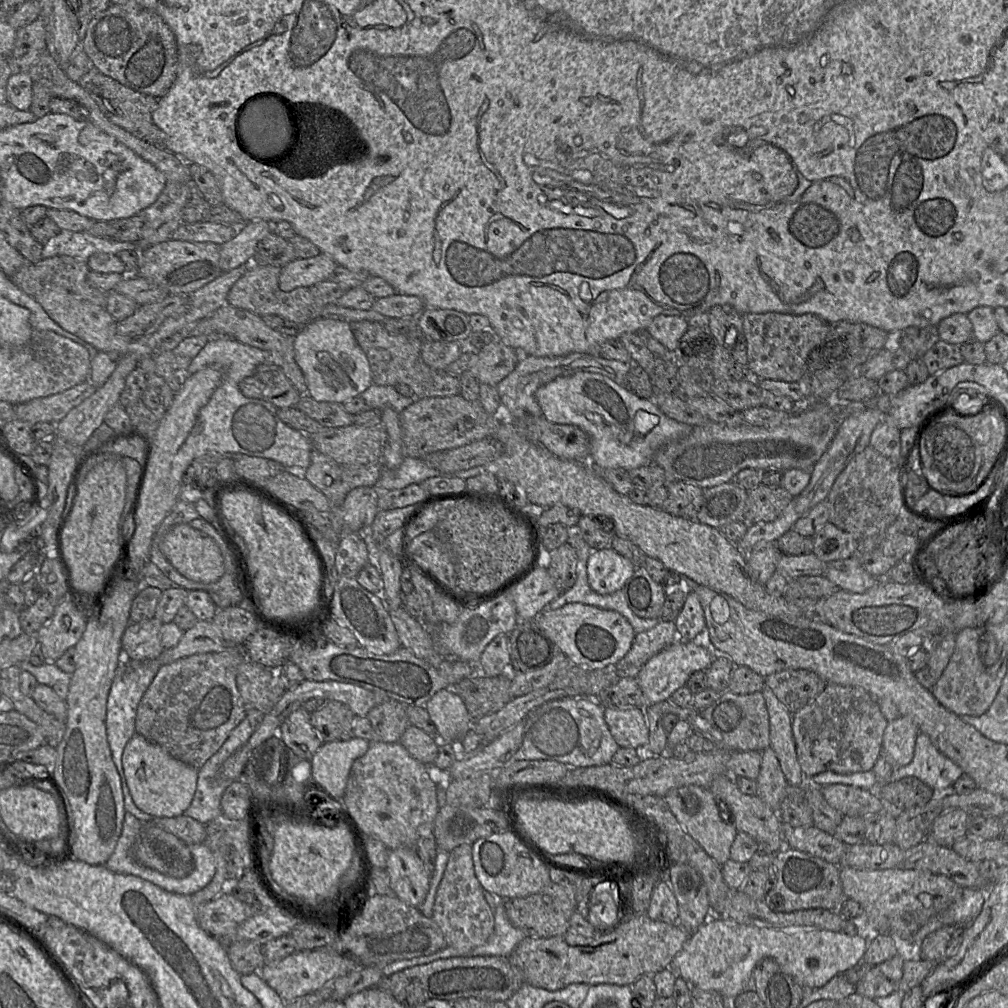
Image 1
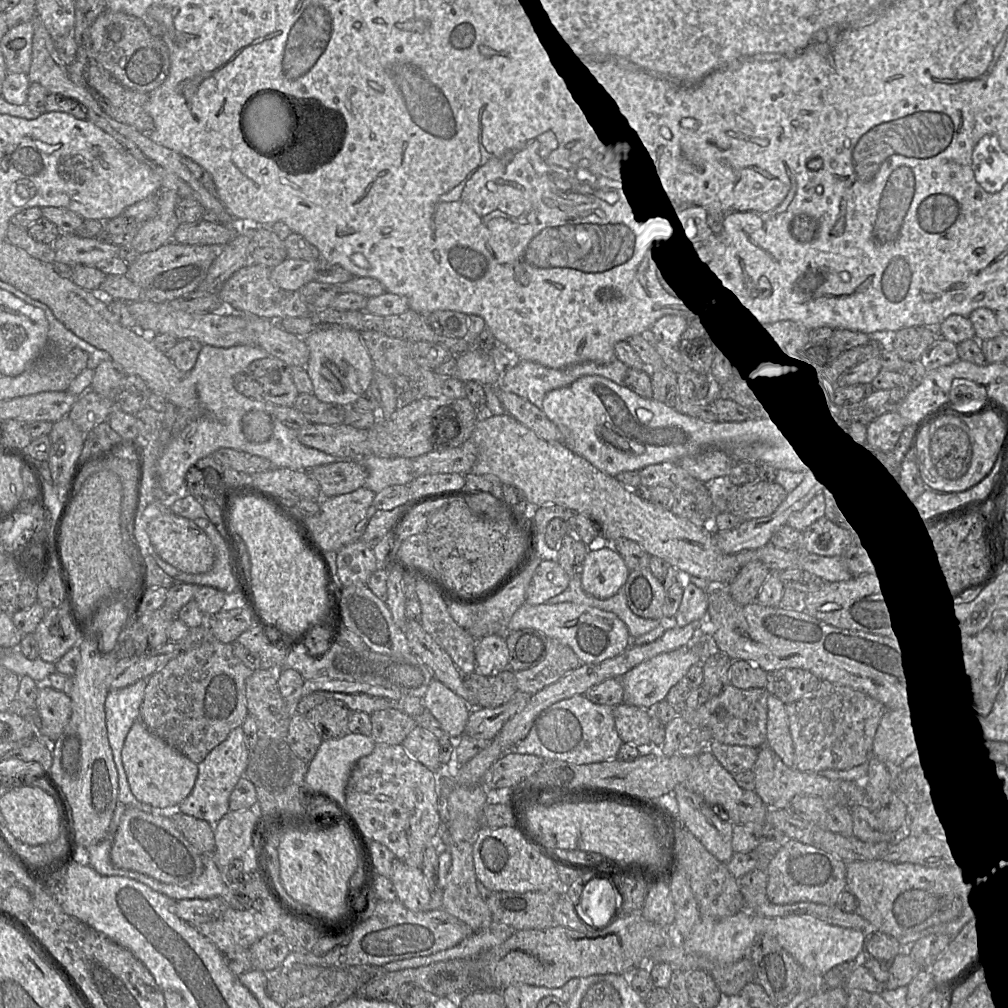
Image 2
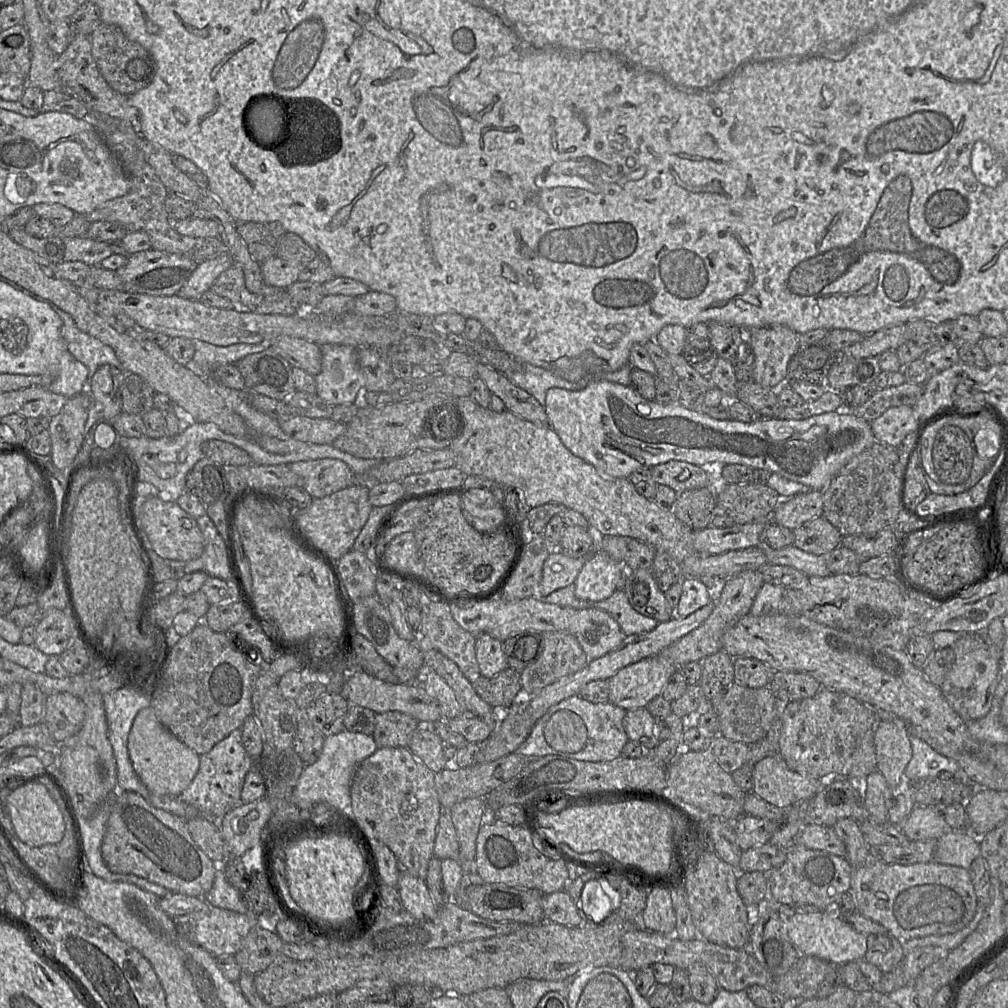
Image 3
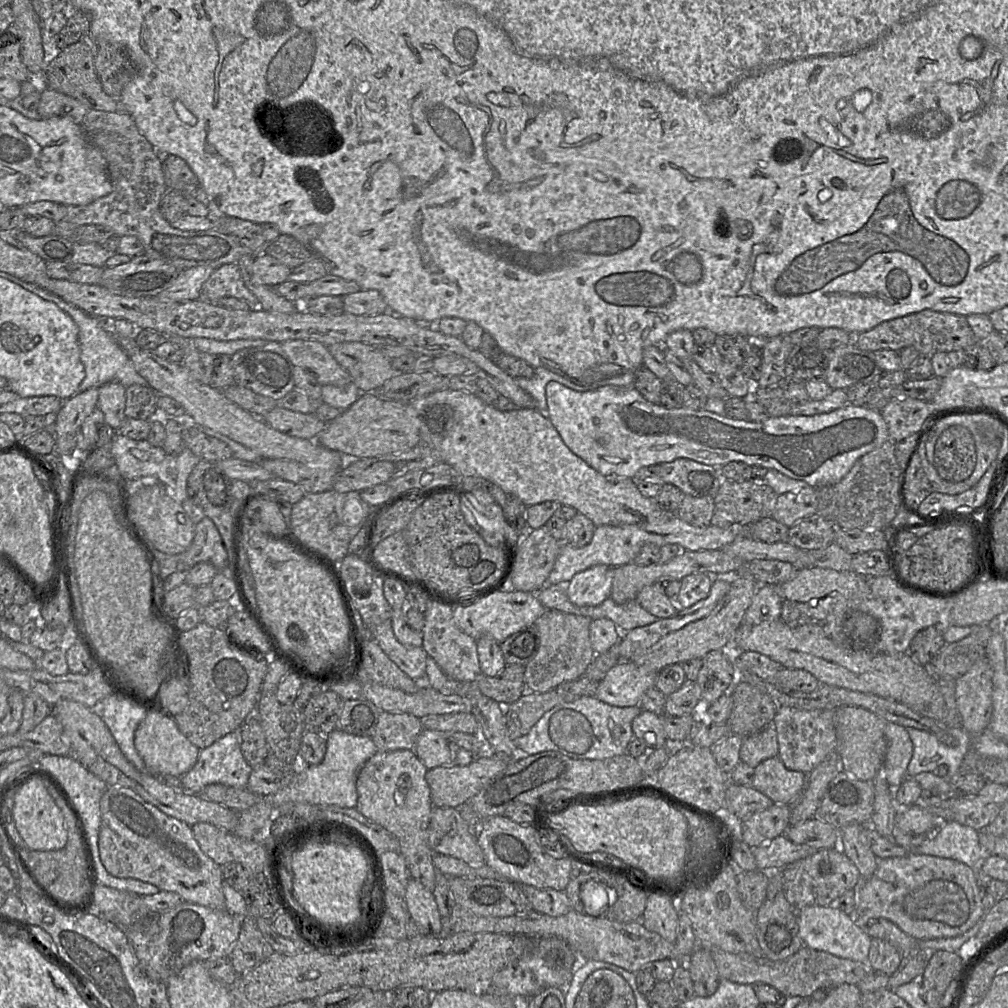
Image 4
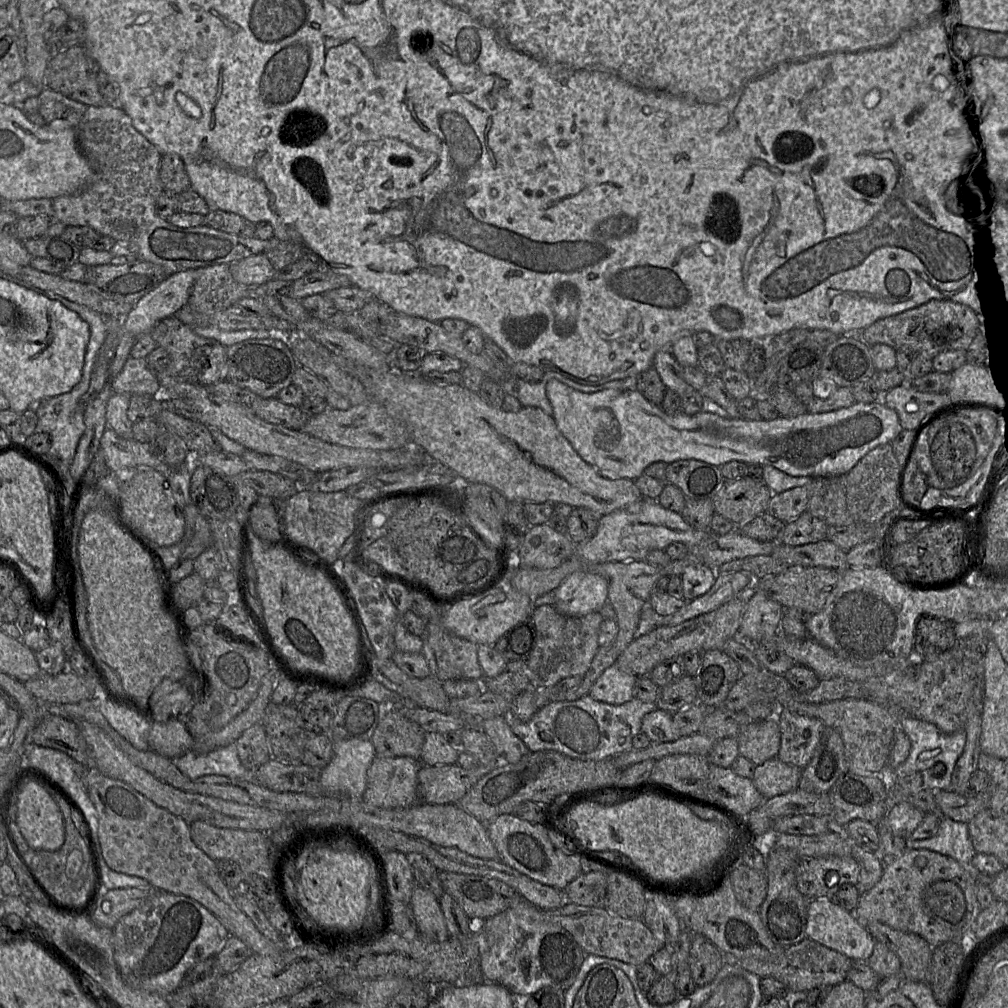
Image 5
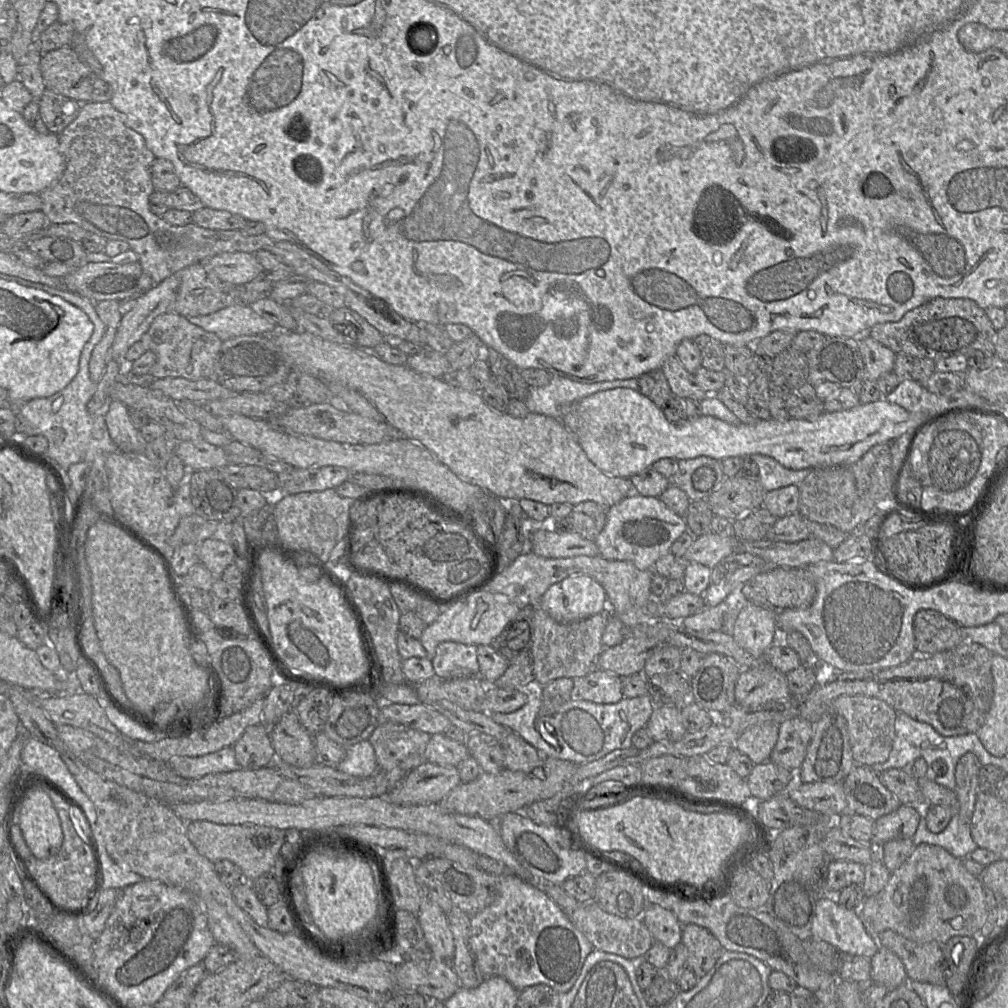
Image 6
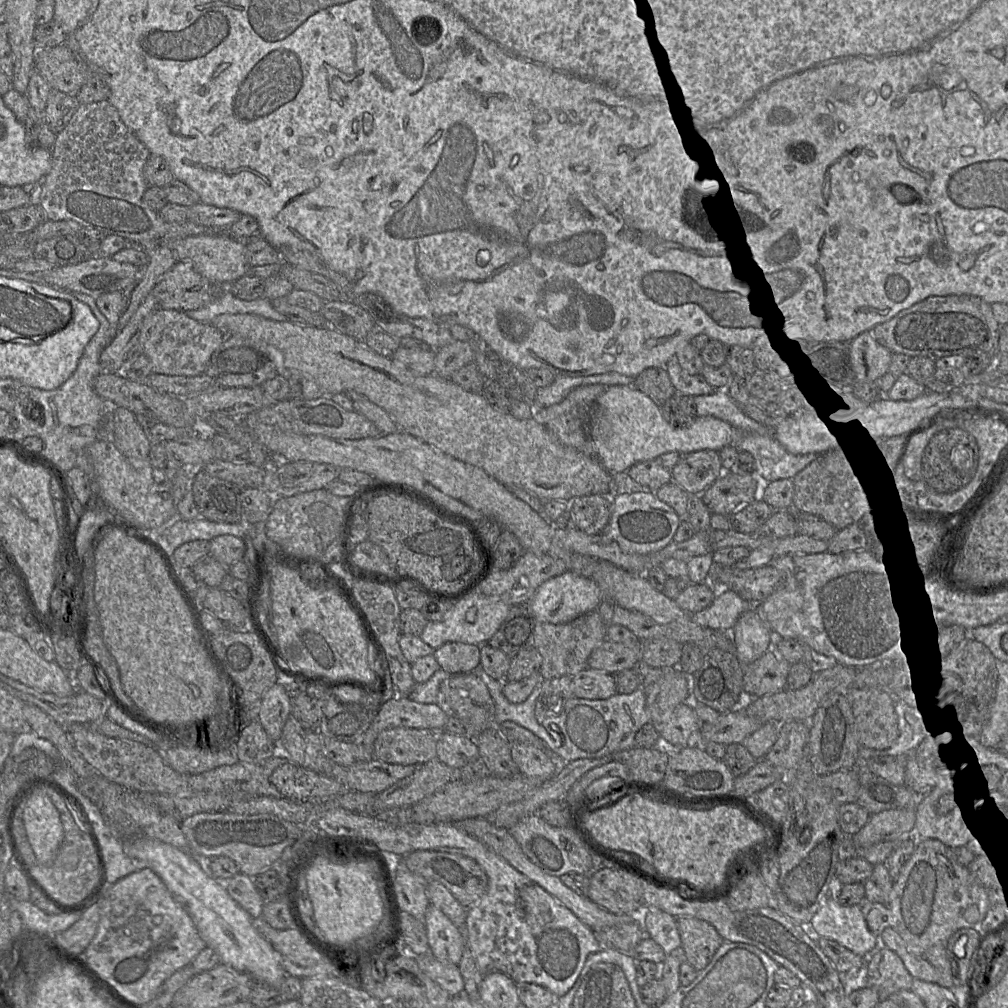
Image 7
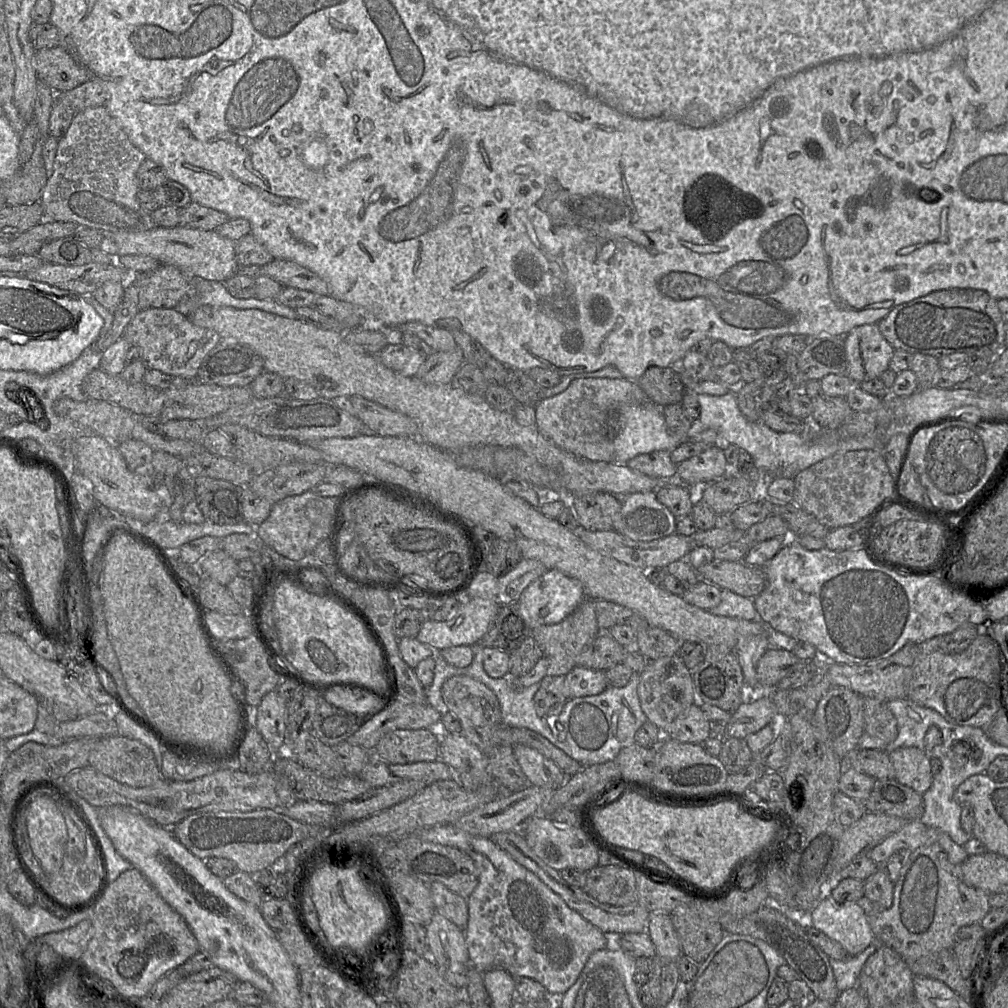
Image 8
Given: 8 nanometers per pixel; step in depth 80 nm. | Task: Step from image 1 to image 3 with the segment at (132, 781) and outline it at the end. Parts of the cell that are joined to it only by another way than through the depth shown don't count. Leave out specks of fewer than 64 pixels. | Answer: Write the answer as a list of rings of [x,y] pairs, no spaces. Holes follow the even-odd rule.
[[[150,706],[140,710],[134,718],[127,748],[134,772],[152,794],[179,796],[199,769],[200,756],[169,732]]]

